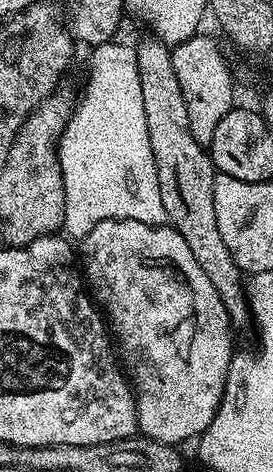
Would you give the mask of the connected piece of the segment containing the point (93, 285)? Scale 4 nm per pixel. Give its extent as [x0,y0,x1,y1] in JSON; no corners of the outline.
[77,219,233,445]

